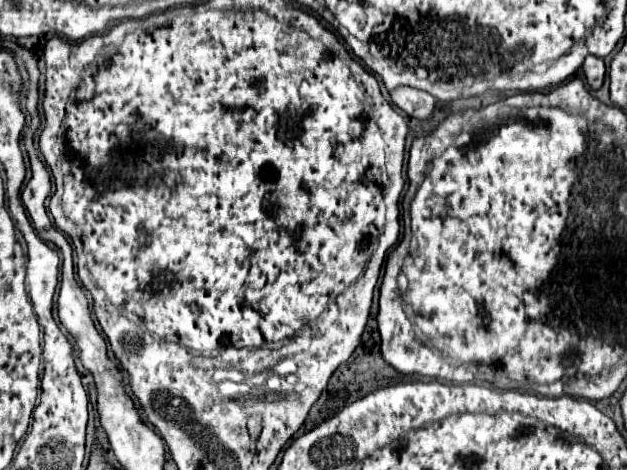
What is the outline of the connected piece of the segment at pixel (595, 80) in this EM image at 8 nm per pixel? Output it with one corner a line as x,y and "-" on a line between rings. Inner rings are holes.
587,56
583,62
583,72
587,78
587,84
591,86
591,90
599,90
603,86
605,80
605,64
601,58
597,56

